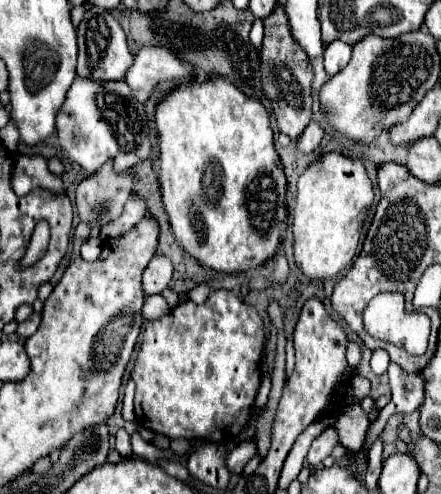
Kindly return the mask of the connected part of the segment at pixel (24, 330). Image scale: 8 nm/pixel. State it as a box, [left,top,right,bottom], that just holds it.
[17,312,41,338]

